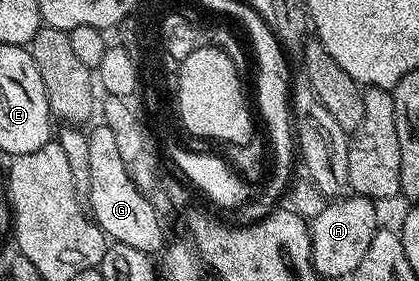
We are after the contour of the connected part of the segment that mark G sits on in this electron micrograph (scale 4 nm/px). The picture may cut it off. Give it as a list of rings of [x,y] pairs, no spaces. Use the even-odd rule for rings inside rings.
[[[101,122],[98,123],[98,128],[88,129],[87,135],[91,162],[91,184],[87,208],[92,219],[101,227],[110,241],[135,246],[135,250],[143,250],[150,254],[160,253],[166,243],[165,232],[161,229],[162,217],[158,216],[151,202],[147,202],[147,198],[139,192],[135,182],[128,176],[123,160],[119,158],[119,151],[116,150],[115,138],[112,137],[111,130]]]

